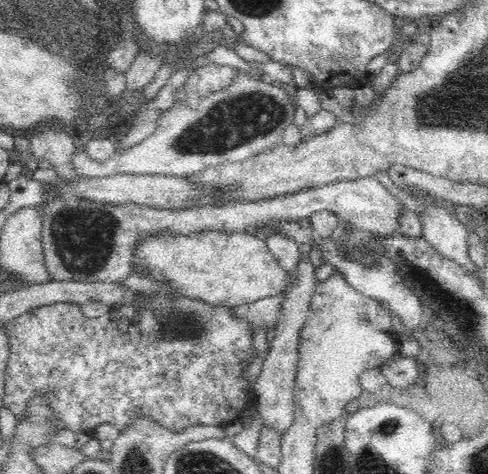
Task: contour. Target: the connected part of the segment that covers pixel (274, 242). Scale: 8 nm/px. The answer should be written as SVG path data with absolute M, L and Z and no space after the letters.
M276 231L268 232L264 236L268 248L272 251L278 263L289 273L288 286L290 286L293 283L294 274L298 270L300 260L298 243L292 237Z

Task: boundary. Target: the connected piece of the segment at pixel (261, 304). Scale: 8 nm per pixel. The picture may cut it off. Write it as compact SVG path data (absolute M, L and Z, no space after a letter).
M285 292L276 294L276 296L268 296L256 302L248 302L248 304L240 304L240 306L231 307L231 315L237 318L243 318L251 324L253 332L258 330L272 330L279 323L280 311Z

